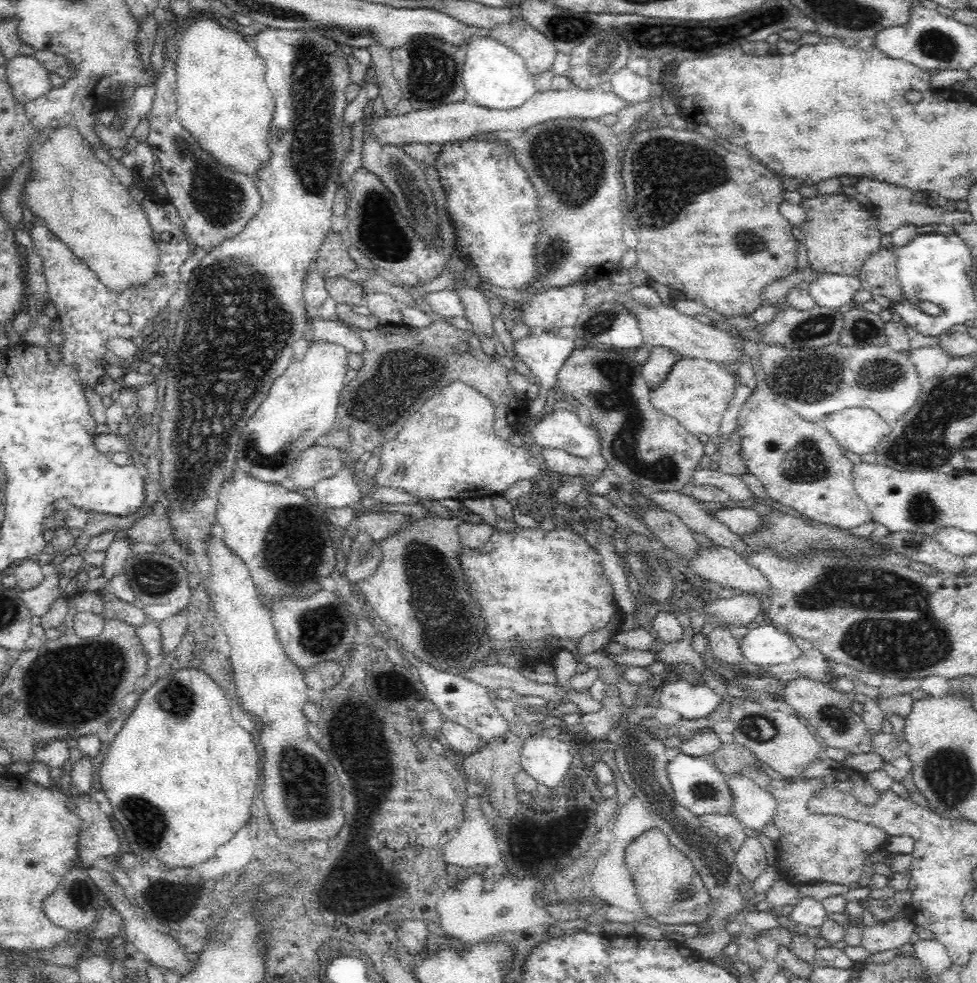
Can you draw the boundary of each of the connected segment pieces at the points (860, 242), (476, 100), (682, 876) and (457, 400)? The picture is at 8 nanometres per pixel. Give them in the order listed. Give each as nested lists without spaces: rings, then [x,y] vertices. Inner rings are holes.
[[[842,192],[818,194],[802,198],[798,204],[806,214],[801,230],[807,246],[808,264],[819,273],[858,277],[867,258],[884,248],[880,241],[883,234],[880,233],[874,210],[855,197],[851,198]]]
[[[470,36],[464,47],[463,86],[470,103],[488,110],[510,111],[525,104],[537,92],[524,59],[489,36]]]
[[[658,828],[643,832],[632,840],[624,852],[624,862],[634,880],[636,896],[647,917],[652,917],[662,924],[701,925],[713,912],[713,902],[704,881],[692,864],[692,861],[678,848],[672,846],[669,838]]]
[[[456,381],[450,383],[448,386],[441,388],[430,400],[426,401],[426,404],[422,405],[422,408],[412,416],[406,419],[406,424],[397,432],[397,435],[385,445],[381,446],[380,468],[375,474],[375,478],[378,484],[382,487],[388,488],[401,488],[418,498],[423,498],[424,500],[434,500],[439,501],[444,498],[459,499],[461,502],[466,500],[467,497],[490,497],[492,495],[500,494],[505,490],[508,490],[515,482],[518,480],[530,480],[533,476],[537,476],[540,472],[540,463],[532,454],[525,451],[516,451],[516,447],[512,445],[509,441],[502,441],[498,438],[498,435],[494,430],[496,410],[494,408],[493,402],[486,398],[481,392],[478,392],[475,388],[468,386],[465,382]]]

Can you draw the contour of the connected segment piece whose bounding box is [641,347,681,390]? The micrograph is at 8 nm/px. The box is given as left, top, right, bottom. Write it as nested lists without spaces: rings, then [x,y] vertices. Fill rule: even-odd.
[[[653,347],[648,360],[641,365],[642,376],[648,388],[652,390],[658,384],[662,384],[666,380],[667,374],[680,359],[669,348]]]

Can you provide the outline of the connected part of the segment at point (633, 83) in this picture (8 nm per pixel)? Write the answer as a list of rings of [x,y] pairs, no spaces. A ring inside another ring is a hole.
[[[628,67],[621,68],[611,78],[612,91],[630,105],[648,101],[654,86],[649,76],[638,76]]]

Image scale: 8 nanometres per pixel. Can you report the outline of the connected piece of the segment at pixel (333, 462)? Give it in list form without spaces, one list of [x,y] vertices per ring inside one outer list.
[[[320,445],[310,446],[294,461],[289,478],[300,488],[314,488],[323,478],[330,478],[343,469],[337,448]]]

